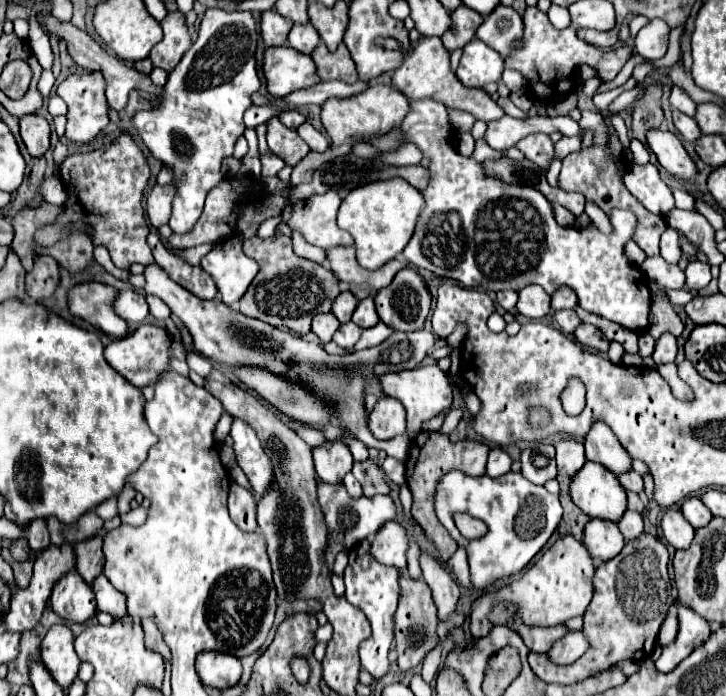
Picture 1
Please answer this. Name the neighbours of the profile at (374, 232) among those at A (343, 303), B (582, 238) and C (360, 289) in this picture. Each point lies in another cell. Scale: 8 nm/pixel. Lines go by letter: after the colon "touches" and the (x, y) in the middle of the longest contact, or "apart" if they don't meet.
A: apart
B: touches (415, 224)
C: touches (370, 269)

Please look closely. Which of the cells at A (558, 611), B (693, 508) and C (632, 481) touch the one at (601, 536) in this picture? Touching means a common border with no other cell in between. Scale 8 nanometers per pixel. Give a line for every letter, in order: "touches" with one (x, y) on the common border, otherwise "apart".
A: touches (588, 552)
B: apart
C: apart

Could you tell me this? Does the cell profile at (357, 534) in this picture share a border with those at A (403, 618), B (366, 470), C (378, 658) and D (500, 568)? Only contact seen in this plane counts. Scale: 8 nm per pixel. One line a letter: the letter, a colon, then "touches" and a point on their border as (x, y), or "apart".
A: apart
B: touches (376, 495)
C: touches (358, 542)
D: apart

